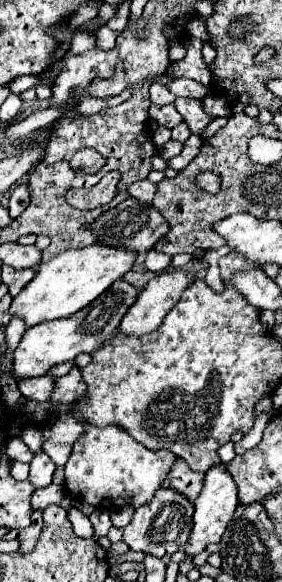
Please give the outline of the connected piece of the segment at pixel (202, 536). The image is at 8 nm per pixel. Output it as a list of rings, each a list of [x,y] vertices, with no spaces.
[[[220,463],[206,473],[204,489],[194,505],[196,505],[194,527],[192,527],[188,547],[184,547],[184,551],[188,555],[198,555],[200,551],[206,549],[208,543],[220,543],[220,539],[222,539],[222,535],[224,535],[224,531],[226,531],[226,527],[228,527],[236,507],[238,507],[238,489],[236,489],[236,483],[232,481],[232,475],[226,469],[226,463]]]

